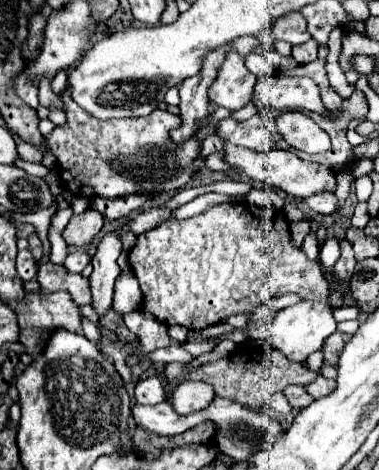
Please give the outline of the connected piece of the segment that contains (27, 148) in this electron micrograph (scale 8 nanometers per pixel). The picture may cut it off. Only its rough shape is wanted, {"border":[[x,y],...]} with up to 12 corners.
{"border":[[18,139],[18,153],[24,161],[42,162],[42,151]]}

